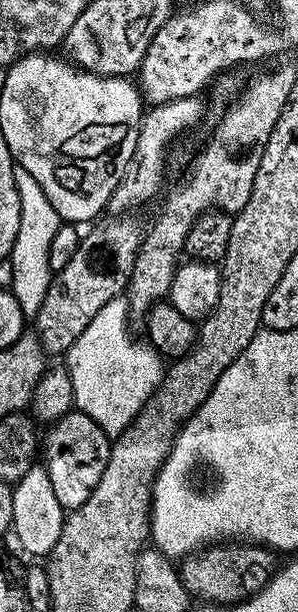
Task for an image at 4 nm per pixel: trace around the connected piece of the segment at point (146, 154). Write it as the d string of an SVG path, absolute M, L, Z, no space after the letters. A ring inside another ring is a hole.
M197 96L175 99L163 105L151 106L144 113L133 155L107 202L106 209L110 215L124 215L136 205L149 201L158 192L163 182L165 152L174 136L191 129L202 118L203 104L200 100Z

